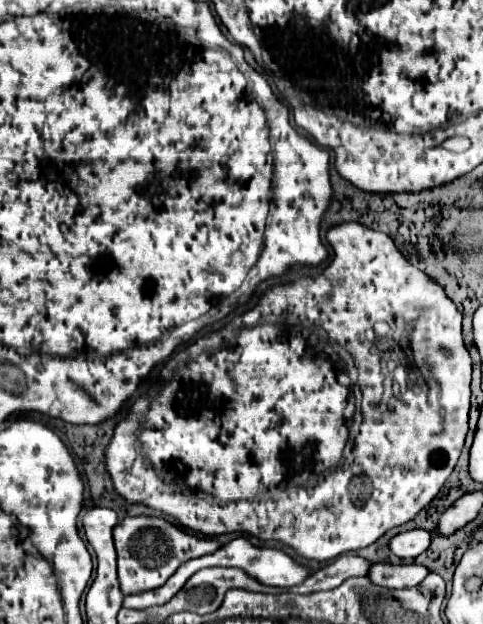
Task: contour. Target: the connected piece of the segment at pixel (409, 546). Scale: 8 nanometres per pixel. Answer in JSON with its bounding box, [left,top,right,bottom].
[389,529,431,559]

